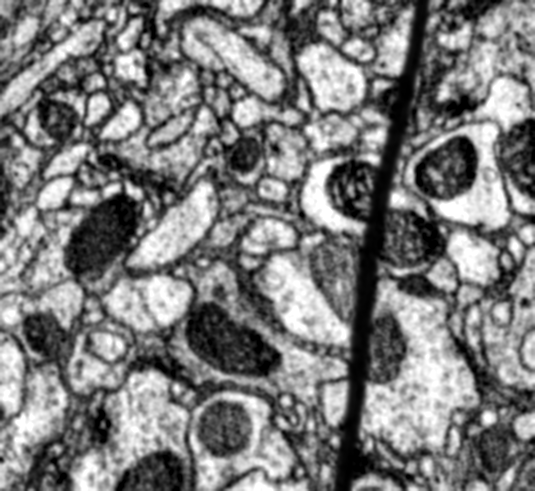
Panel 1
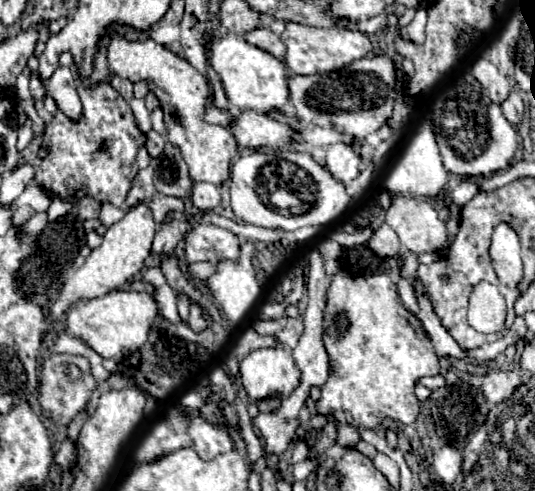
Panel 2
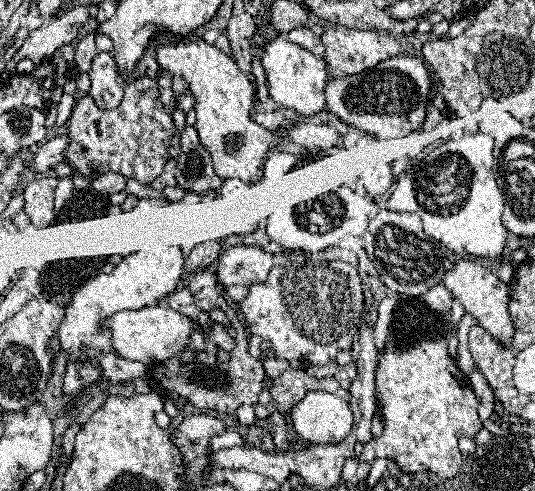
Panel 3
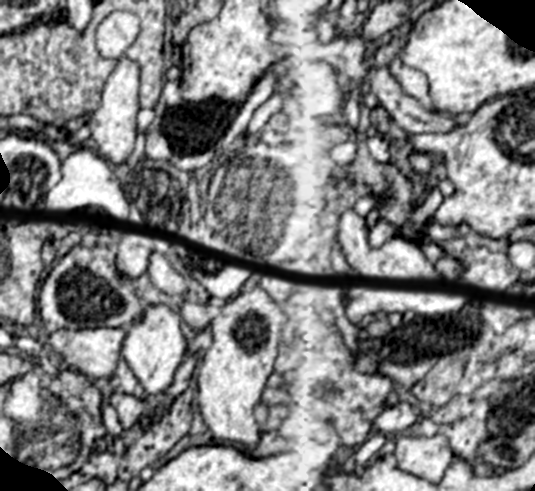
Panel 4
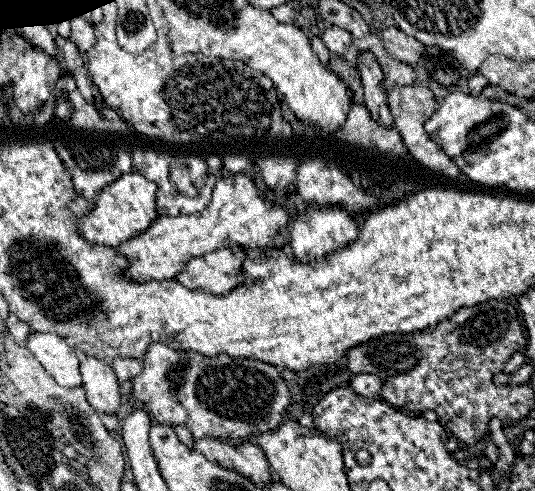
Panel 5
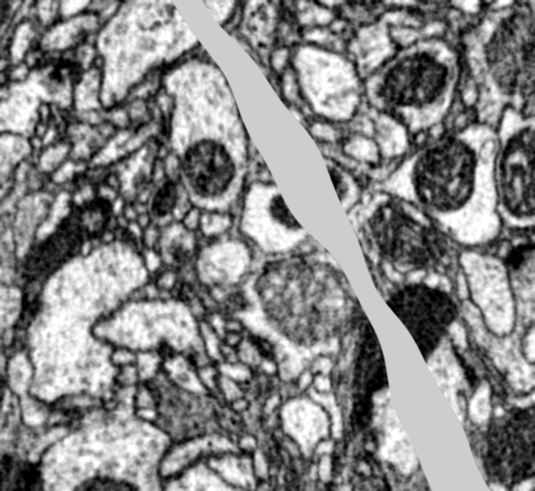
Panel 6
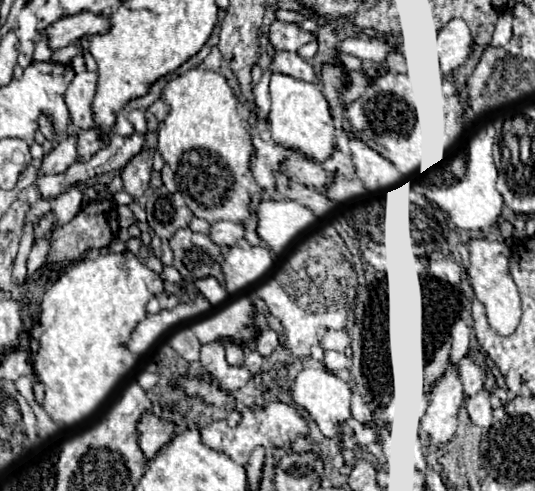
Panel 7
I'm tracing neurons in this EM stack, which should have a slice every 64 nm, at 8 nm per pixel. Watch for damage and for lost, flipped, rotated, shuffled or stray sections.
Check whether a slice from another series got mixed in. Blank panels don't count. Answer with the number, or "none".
5

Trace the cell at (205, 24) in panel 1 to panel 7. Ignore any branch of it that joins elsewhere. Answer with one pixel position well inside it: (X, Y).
(202, 140)

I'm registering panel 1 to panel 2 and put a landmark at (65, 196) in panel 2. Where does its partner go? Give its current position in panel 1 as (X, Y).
(127, 173)

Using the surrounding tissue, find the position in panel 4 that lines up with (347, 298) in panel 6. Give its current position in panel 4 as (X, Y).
(220, 177)

